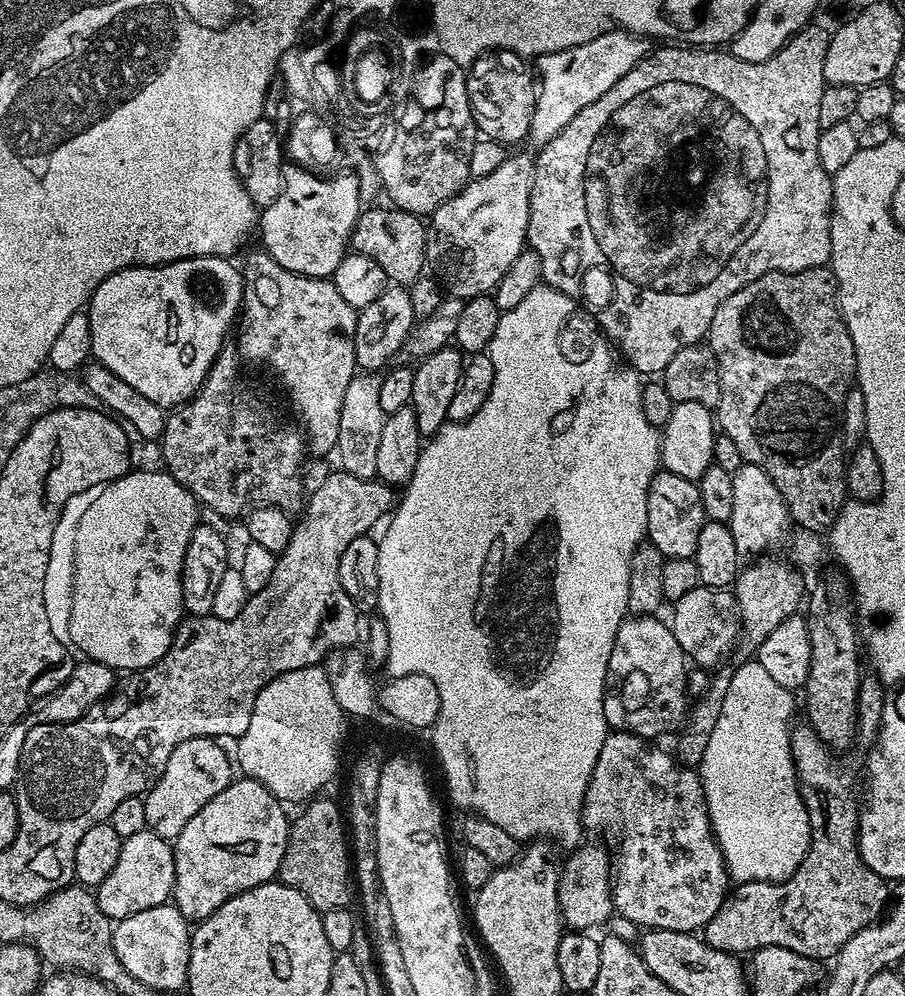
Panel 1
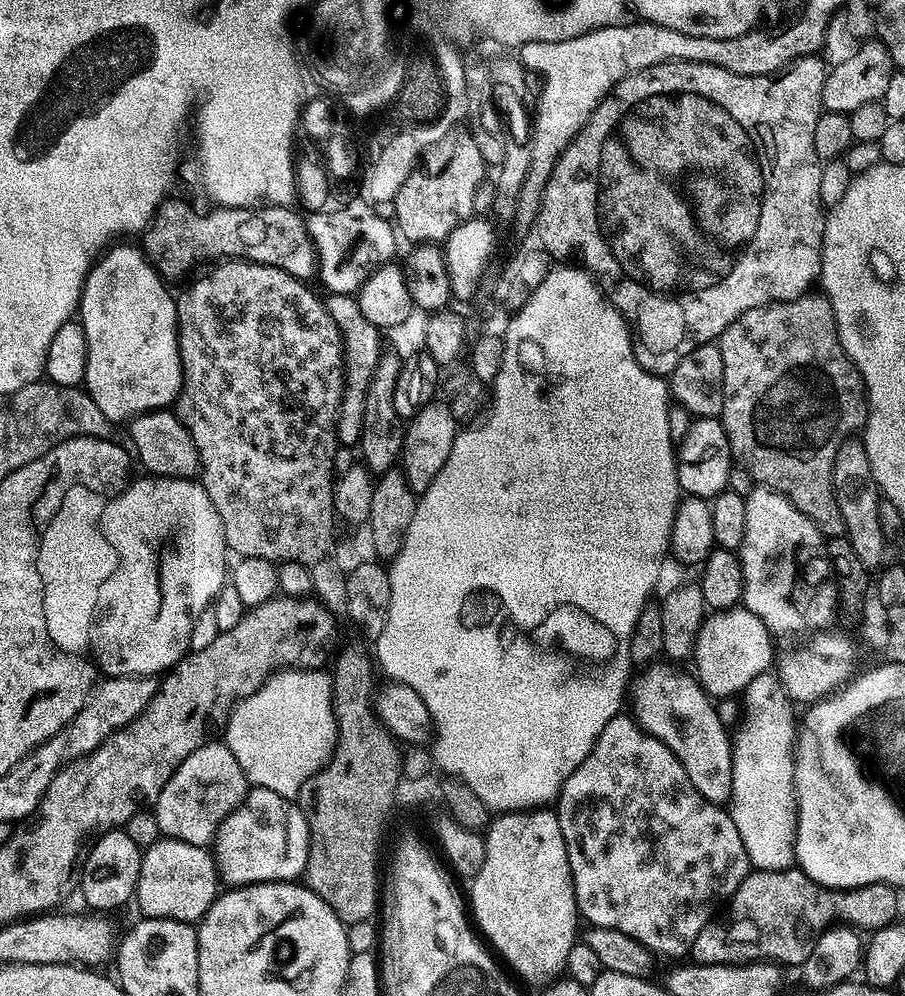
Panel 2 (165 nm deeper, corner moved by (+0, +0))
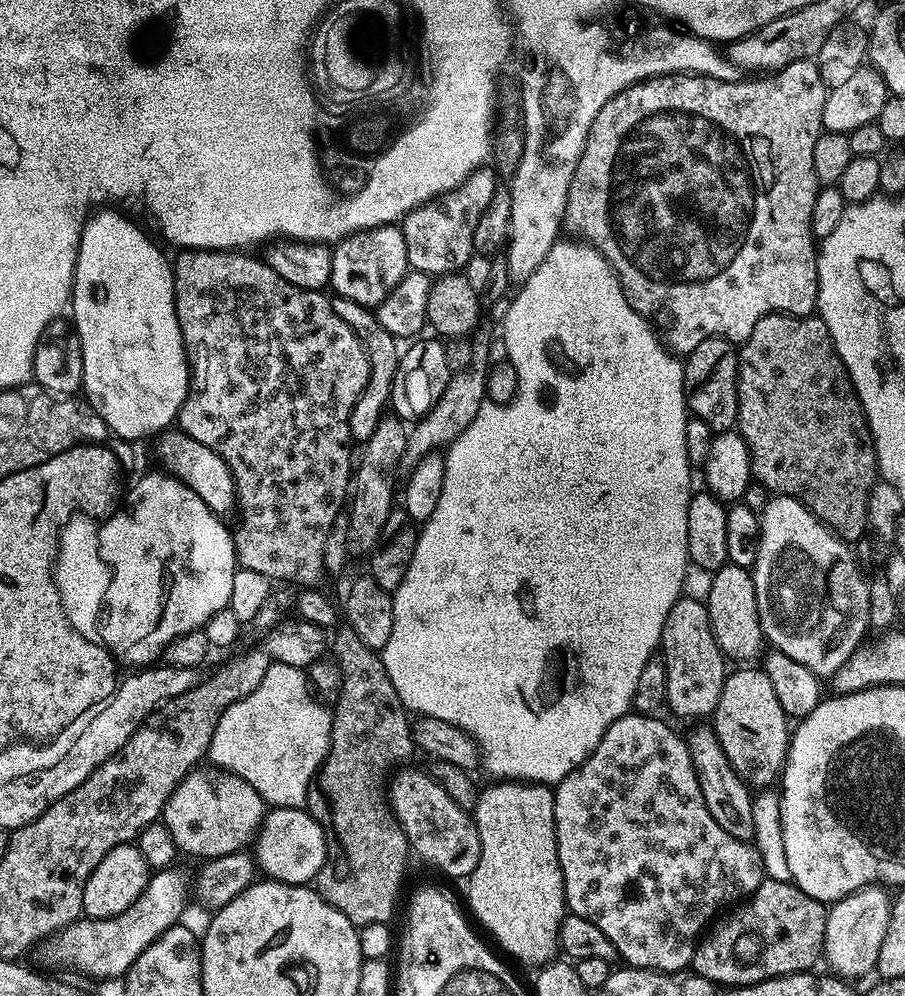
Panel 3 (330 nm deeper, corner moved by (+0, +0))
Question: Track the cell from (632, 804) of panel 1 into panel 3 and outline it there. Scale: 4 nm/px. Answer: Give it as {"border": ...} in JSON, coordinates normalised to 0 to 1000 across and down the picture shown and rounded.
{"border":[[[706,717],[683,721],[674,729],[674,733],[665,737],[665,745],[661,745],[659,752],[633,775],[625,777],[625,781],[621,781],[618,787],[613,788],[614,852],[623,887],[623,906],[629,917],[659,927],[661,933],[665,934],[670,942],[681,951],[682,961],[693,971],[716,972],[723,976],[755,976],[764,969],[770,947],[776,937],[783,931],[785,925],[792,919],[790,916],[799,908],[809,910],[830,900],[846,883],[846,872],[834,846],[807,841],[807,837],[802,837],[802,833],[798,833],[798,829],[789,825],[785,813],[780,813],[780,801],[776,801],[776,789],[771,785],[771,777],[759,742],[755,738],[751,740],[740,728],[725,722],[729,721],[724,718]]]}

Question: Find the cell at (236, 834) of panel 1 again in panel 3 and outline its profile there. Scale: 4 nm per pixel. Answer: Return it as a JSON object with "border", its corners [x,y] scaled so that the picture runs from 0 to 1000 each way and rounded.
{"border":[[[301,811],[281,844],[281,858],[293,881],[310,888],[340,890],[362,863],[362,842],[358,830],[336,811]]]}

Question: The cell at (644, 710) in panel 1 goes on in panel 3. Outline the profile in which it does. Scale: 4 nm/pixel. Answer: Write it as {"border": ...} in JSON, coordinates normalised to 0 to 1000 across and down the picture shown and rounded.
{"border":[[[769,729],[766,731],[769,732],[766,733],[765,739],[759,740],[759,745],[760,751],[765,755],[771,785],[776,789],[776,801],[780,801],[780,813],[785,813],[789,825],[793,825],[793,829],[798,829],[798,833],[802,833],[802,837],[807,837],[807,841],[830,844],[834,840],[832,796],[807,769],[791,736],[787,734],[786,730]]]}

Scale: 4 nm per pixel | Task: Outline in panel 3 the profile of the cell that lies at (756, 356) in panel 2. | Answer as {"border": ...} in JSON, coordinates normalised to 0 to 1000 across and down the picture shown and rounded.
{"border":[[[850,313],[848,317],[844,317],[840,320],[838,327],[833,327],[833,331],[829,335],[829,339],[824,342],[821,342],[821,344],[817,346],[815,356],[818,358],[818,380],[815,382],[815,398],[818,400],[818,404],[815,408],[813,430],[815,431],[818,438],[824,444],[827,455],[831,458],[831,477],[833,479],[834,485],[846,488],[850,492],[850,495],[856,496],[859,498],[876,498],[878,502],[885,502],[887,506],[893,511],[895,511],[895,513],[898,514],[901,518],[903,518],[907,522],[907,524],[909,524],[909,526],[915,527],[915,529],[918,530],[919,533],[928,539],[928,541],[938,544],[945,544],[945,542],[952,541],[955,538],[955,533],[957,533],[959,530],[959,505],[961,505],[964,502],[964,489],[967,488],[968,482],[970,486],[970,471],[968,468],[968,443],[964,441],[964,433],[959,431],[959,421],[957,420],[957,416],[955,415],[955,409],[952,408],[952,404],[948,400],[948,396],[944,392],[944,388],[941,387],[940,380],[937,378],[935,367],[926,359],[924,348],[922,347],[919,340],[917,339],[917,331],[913,331],[913,323],[908,323],[905,316],[902,315],[898,315],[896,317],[873,317],[870,313]]]}

